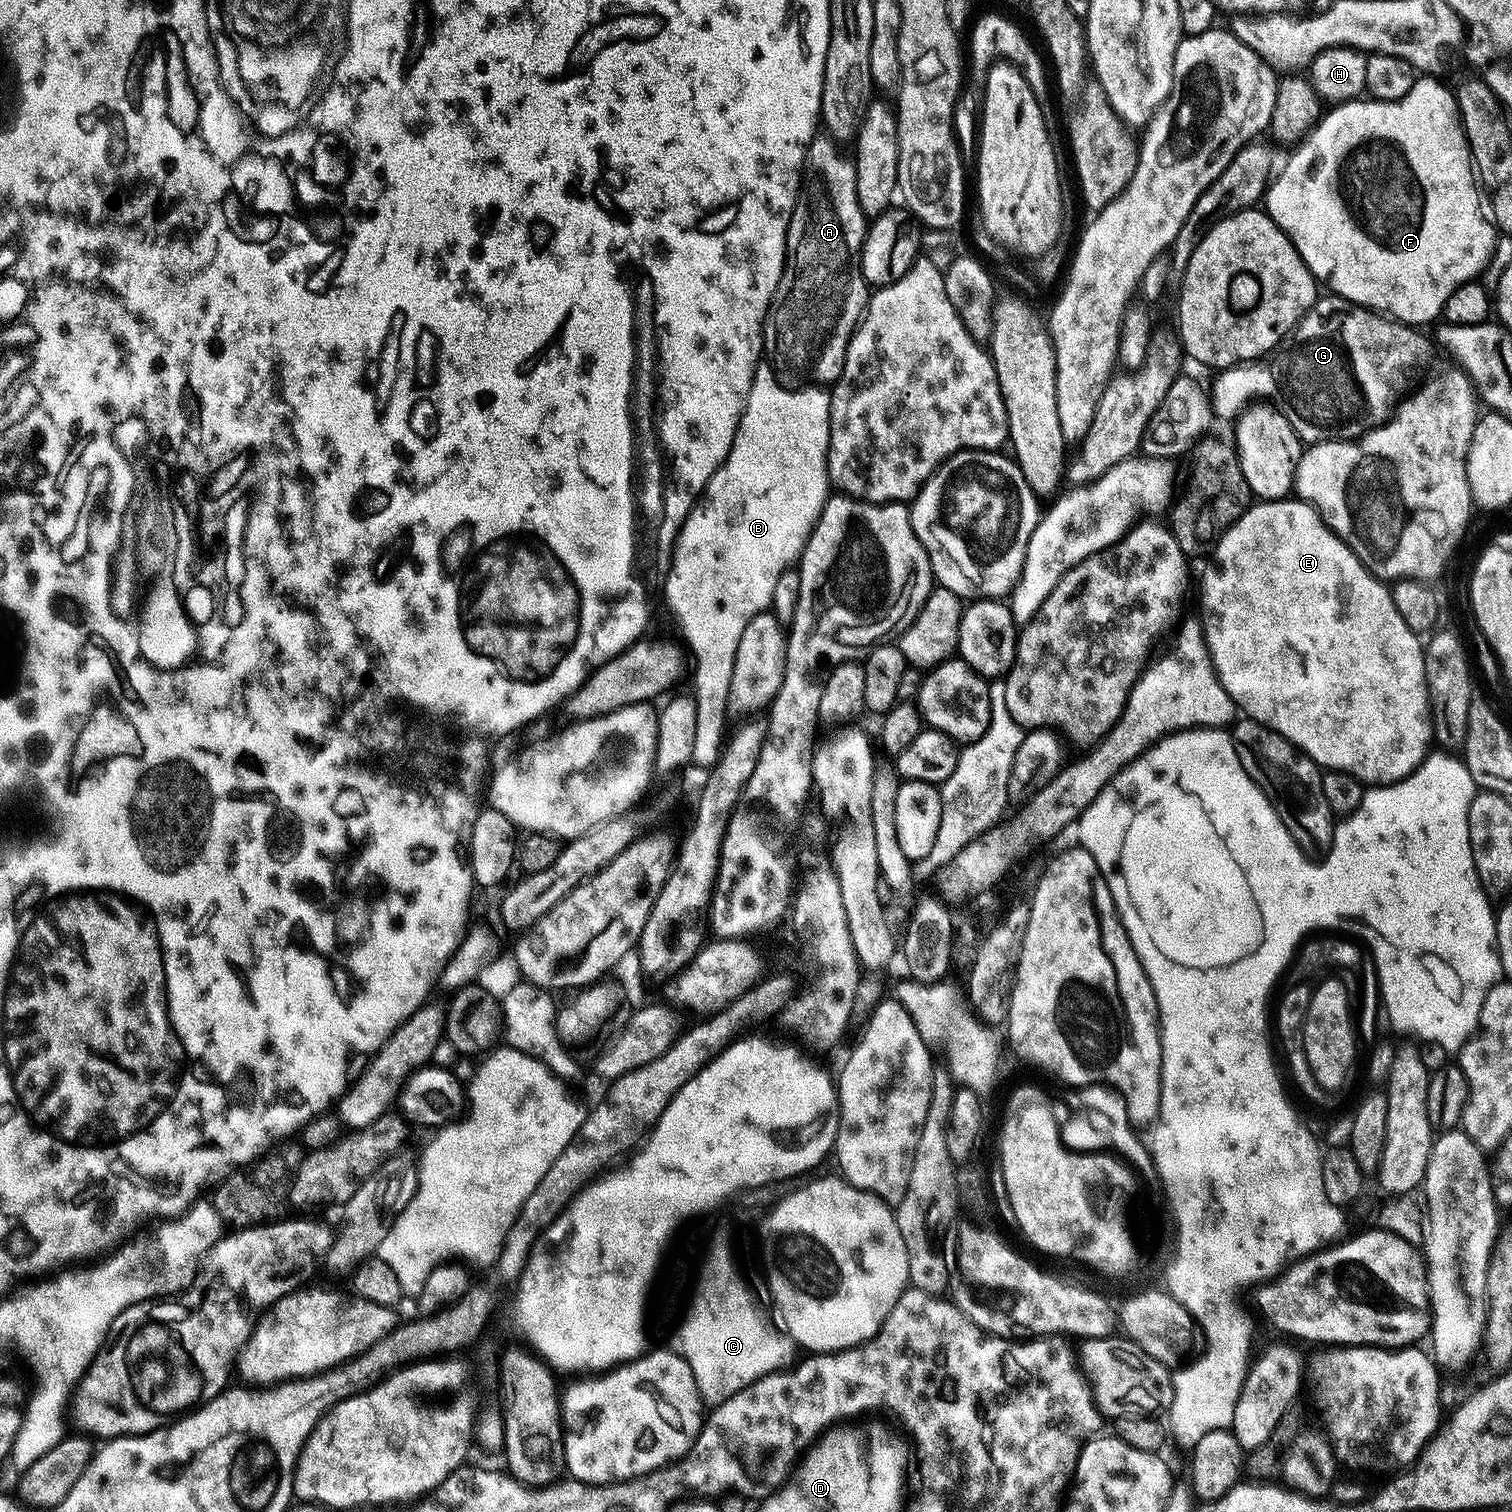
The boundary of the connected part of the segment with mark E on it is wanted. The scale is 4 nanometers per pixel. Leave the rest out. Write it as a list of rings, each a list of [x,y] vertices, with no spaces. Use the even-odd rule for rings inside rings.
[[[1281,498],[1253,503],[1252,507],[1246,510],[1246,514],[1242,514],[1242,518],[1238,522],[1234,522],[1230,526],[1230,530],[1226,530],[1226,534],[1220,536],[1220,539],[1214,545],[1214,551],[1216,551],[1216,568],[1210,569],[1204,576],[1205,618],[1202,635],[1205,644],[1208,646],[1208,655],[1212,657],[1212,666],[1216,669],[1216,677],[1219,678],[1220,685],[1226,690],[1226,694],[1230,694],[1230,698],[1236,703],[1237,709],[1247,719],[1256,720],[1259,724],[1266,724],[1278,734],[1282,734],[1282,738],[1286,738],[1294,747],[1299,748],[1300,751],[1308,755],[1311,760],[1320,765],[1321,769],[1331,770],[1333,772],[1345,772],[1368,786],[1387,786],[1389,784],[1395,784],[1396,781],[1404,779],[1405,776],[1412,775],[1412,771],[1424,761],[1425,756],[1429,755],[1430,747],[1428,748],[1428,743],[1431,745],[1434,740],[1434,733],[1432,731],[1432,706],[1428,699],[1428,679],[1426,678],[1426,670],[1424,669],[1424,648],[1422,647],[1421,637],[1417,633],[1412,632],[1410,626],[1406,626],[1406,622],[1402,622],[1402,614],[1398,614],[1398,610],[1394,606],[1389,585],[1377,580],[1369,572],[1368,567],[1328,529],[1327,524],[1317,514],[1315,508],[1311,504],[1304,503],[1299,498]]]

